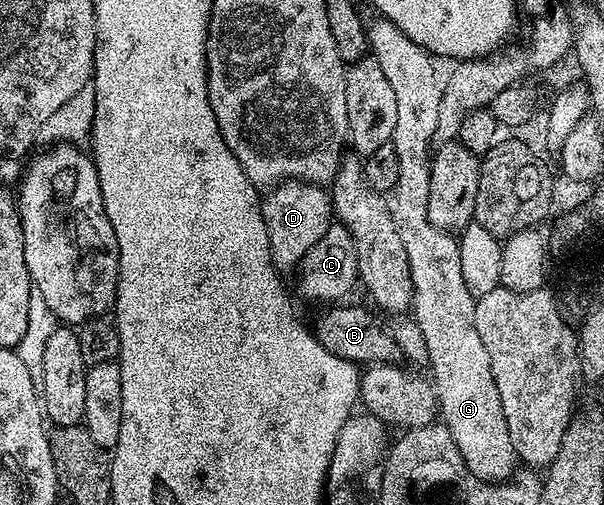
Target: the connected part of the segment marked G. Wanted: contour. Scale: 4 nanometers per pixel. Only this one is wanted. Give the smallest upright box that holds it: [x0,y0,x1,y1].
[365,16,517,482]

